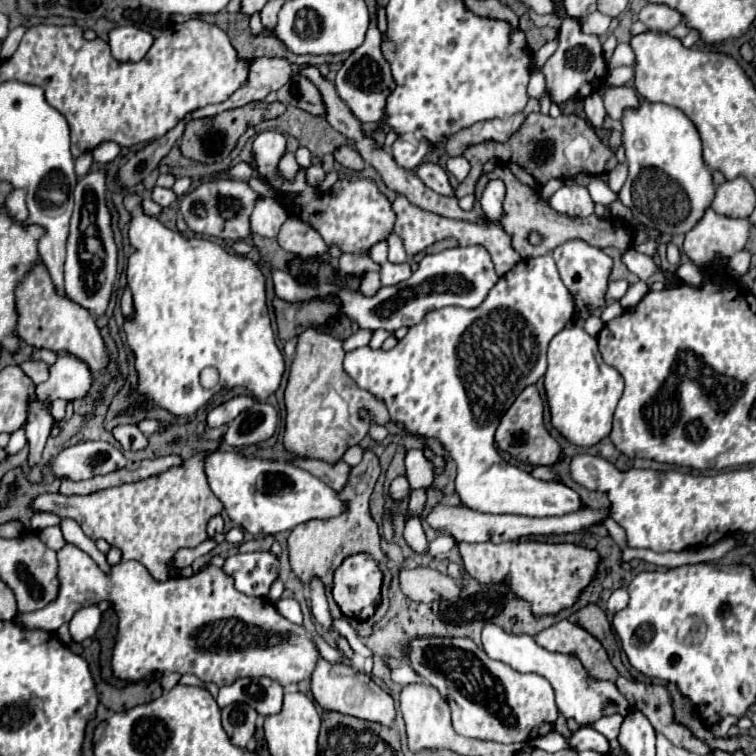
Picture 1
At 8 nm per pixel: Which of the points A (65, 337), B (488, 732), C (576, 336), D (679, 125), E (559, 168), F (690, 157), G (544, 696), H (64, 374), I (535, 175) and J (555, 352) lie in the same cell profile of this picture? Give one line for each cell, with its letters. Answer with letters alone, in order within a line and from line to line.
A
B G
C J
D F
E I
H

